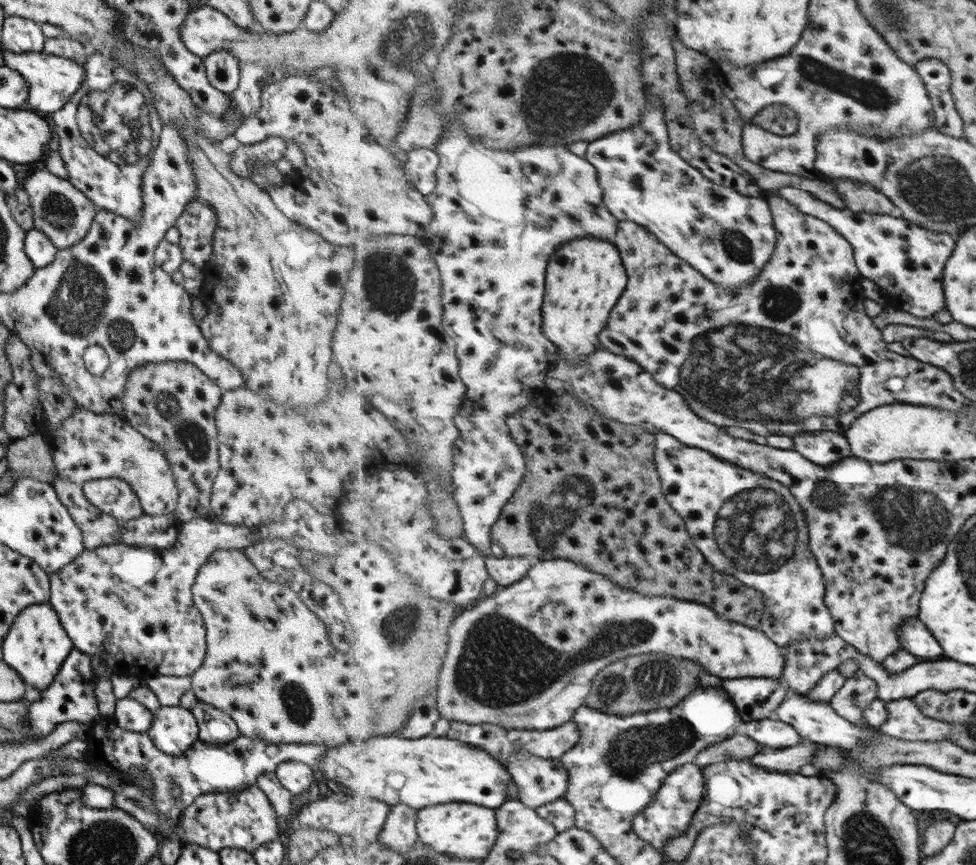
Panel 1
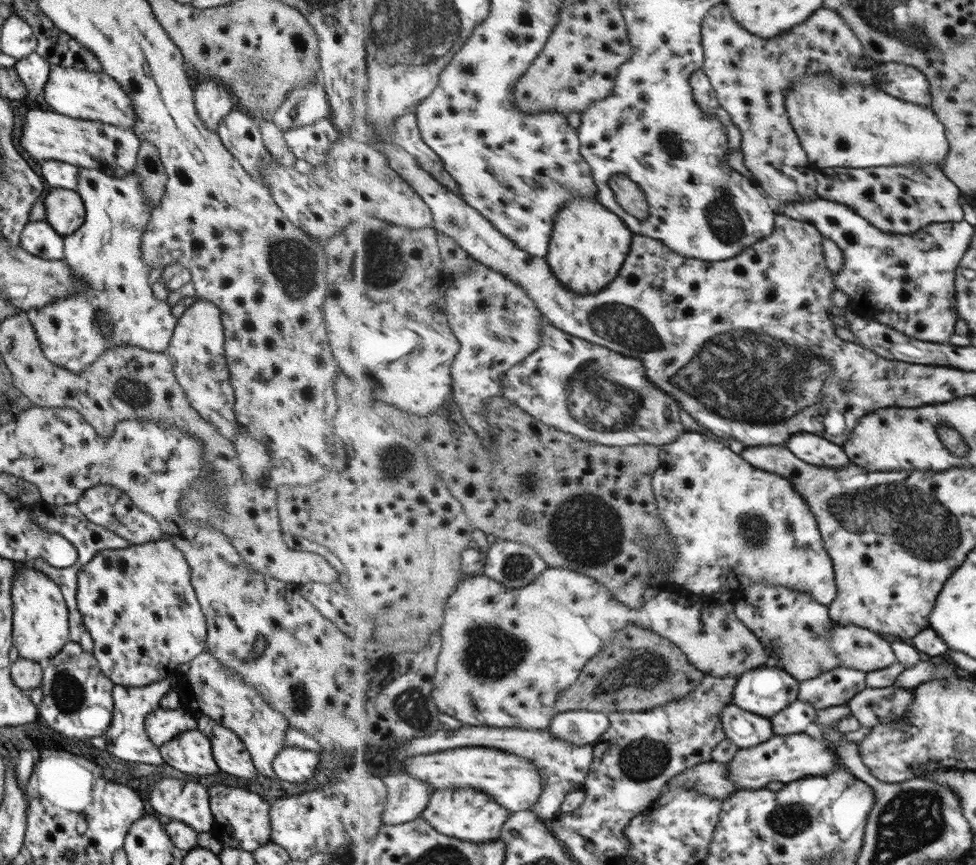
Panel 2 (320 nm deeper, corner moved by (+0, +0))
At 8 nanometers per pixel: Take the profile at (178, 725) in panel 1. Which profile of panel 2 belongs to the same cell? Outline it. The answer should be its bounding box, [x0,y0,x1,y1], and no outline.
[158,729,218,774]

